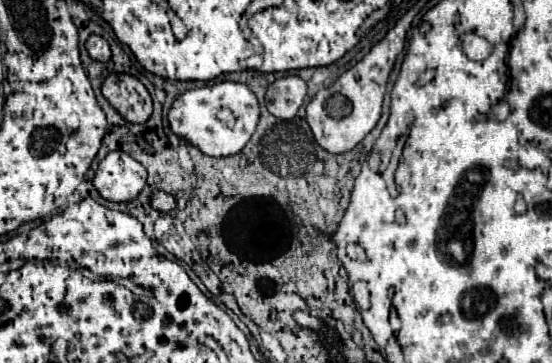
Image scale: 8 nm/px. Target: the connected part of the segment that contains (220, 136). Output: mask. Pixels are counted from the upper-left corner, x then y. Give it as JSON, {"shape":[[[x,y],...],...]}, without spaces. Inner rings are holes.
{"shape":[[[220,82],[220,84],[208,84],[202,88],[192,88],[180,94],[170,112],[168,112],[168,122],[170,130],[198,148],[202,154],[212,156],[212,158],[226,158],[238,154],[252,138],[256,124],[260,118],[260,108],[256,96],[248,90],[248,86],[238,84],[238,82]],[[220,108],[230,108],[234,114],[234,126],[226,126],[216,118],[216,112]]]}

